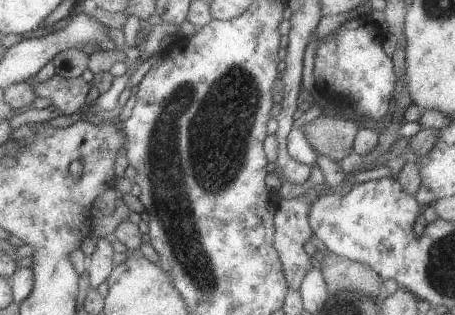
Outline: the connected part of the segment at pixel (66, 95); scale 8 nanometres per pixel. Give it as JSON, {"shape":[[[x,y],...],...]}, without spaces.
{"shape":[[[54,74],[50,79],[37,82],[32,77],[28,77],[24,83],[32,89],[35,97],[46,97],[50,99],[51,108],[60,111],[60,115],[71,115],[78,113],[78,109],[86,103],[86,94],[88,93],[88,82],[81,77],[76,79],[62,79]]]}

